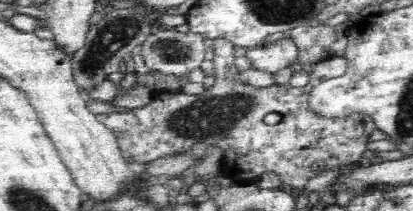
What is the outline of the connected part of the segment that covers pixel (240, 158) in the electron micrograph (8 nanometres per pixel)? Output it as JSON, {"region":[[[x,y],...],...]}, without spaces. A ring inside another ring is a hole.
{"region":[[[214,39],[213,64],[216,82],[202,94],[156,92],[150,102],[130,112],[102,113],[99,119],[117,138],[121,155],[133,166],[142,167],[158,158],[190,150],[195,143],[214,144],[223,150],[223,170],[228,177],[250,180],[264,172],[273,172],[292,190],[303,190],[314,176],[358,162],[367,154],[370,134],[378,127],[372,116],[352,113],[326,117],[310,109],[310,93],[322,82],[344,76],[347,60],[343,56],[329,56],[316,63],[309,84],[294,88],[276,84],[264,89],[242,87],[238,83],[238,68],[234,63],[235,46],[224,39]],[[276,112],[281,120],[276,125],[264,123],[264,116]]]}

